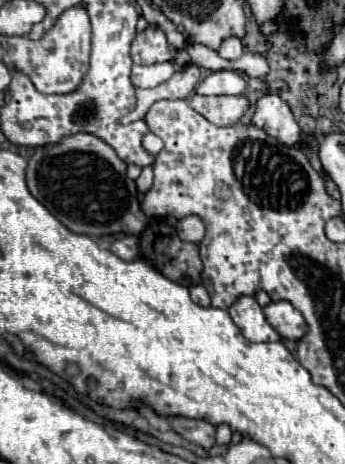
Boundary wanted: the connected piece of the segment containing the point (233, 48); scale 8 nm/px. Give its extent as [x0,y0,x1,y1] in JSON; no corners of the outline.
[219,37,243,59]

